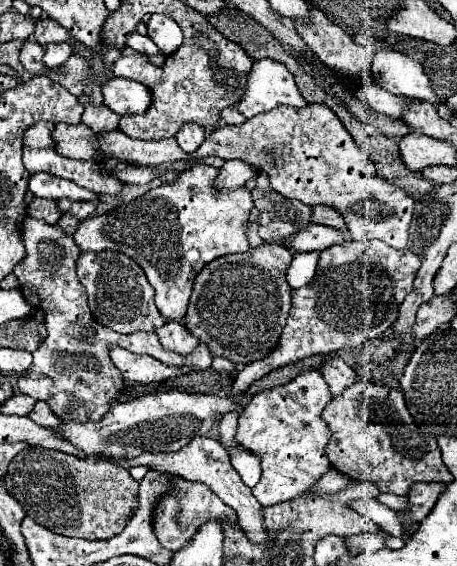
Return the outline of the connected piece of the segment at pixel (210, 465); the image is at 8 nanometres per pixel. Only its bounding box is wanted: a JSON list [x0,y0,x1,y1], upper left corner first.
[117,438,273,546]

